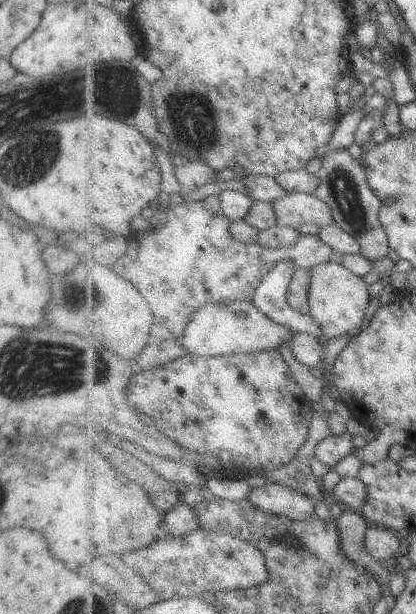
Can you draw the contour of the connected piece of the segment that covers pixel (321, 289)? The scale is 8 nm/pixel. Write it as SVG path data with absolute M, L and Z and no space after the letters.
M330 262L318 268L312 269L312 288L310 290L310 303L311 303L311 315L316 318L318 324L322 324L322 330L326 332L328 338L340 338L343 336L350 335L355 338L359 333L362 332L361 326L366 318L366 310L370 306L370 286L366 284L366 280L349 270L344 263Z

